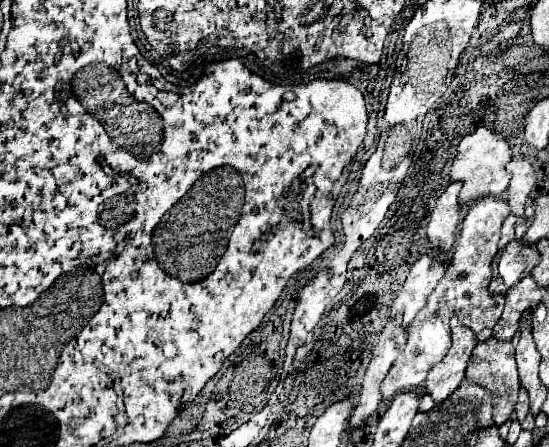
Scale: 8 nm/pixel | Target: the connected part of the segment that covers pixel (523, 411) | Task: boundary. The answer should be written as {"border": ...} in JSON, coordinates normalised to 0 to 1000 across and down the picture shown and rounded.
{"border":[[[954,866],[947,870],[947,888],[944,888],[944,906],[940,906],[940,928],[944,928],[944,942],[951,946],[954,933],[962,928],[965,919],[965,902],[962,902],[962,879],[954,875]]]}

